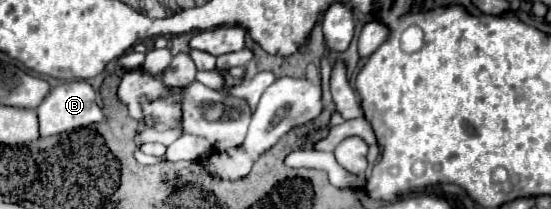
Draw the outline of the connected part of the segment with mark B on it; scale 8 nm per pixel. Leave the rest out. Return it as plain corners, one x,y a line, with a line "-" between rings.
67,81
53,87
47,97
37,107
39,115
39,133
41,137
51,137
57,133
73,131
79,127
87,127
89,123
99,123
103,119
103,111
95,101
95,91
87,81

